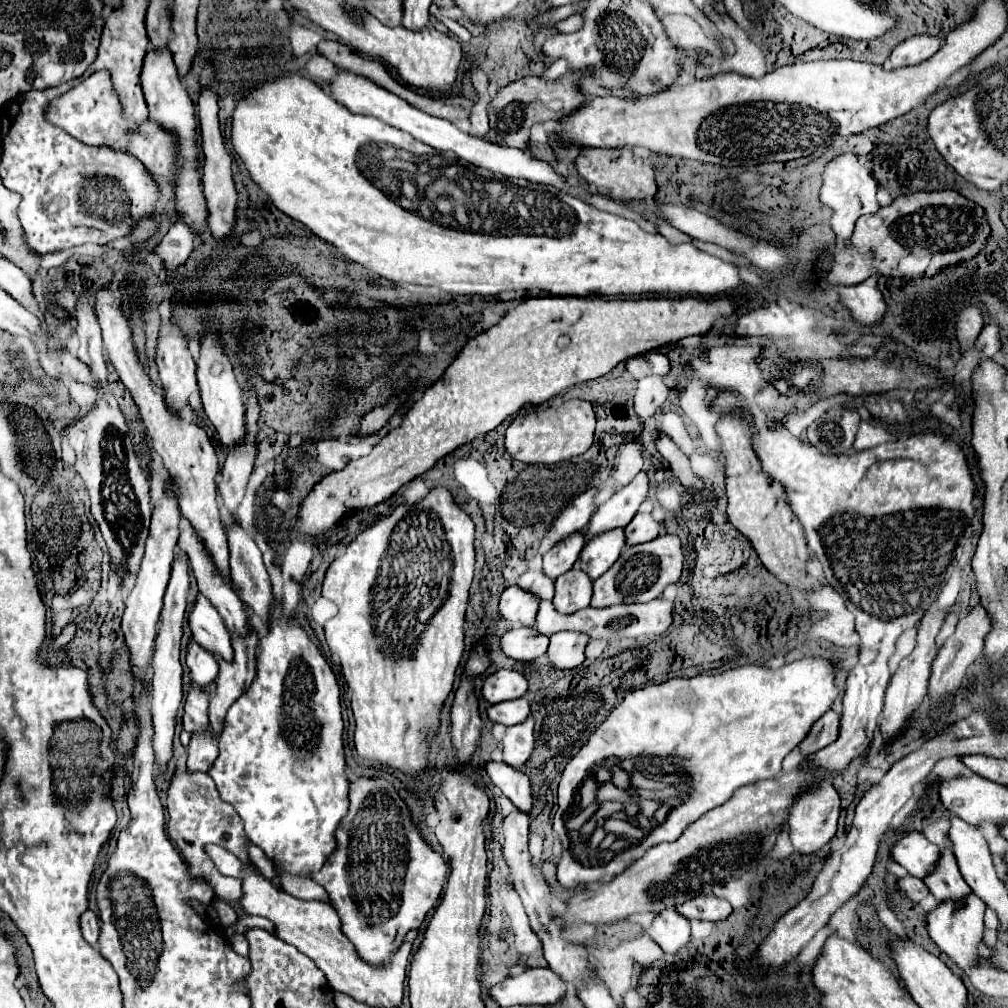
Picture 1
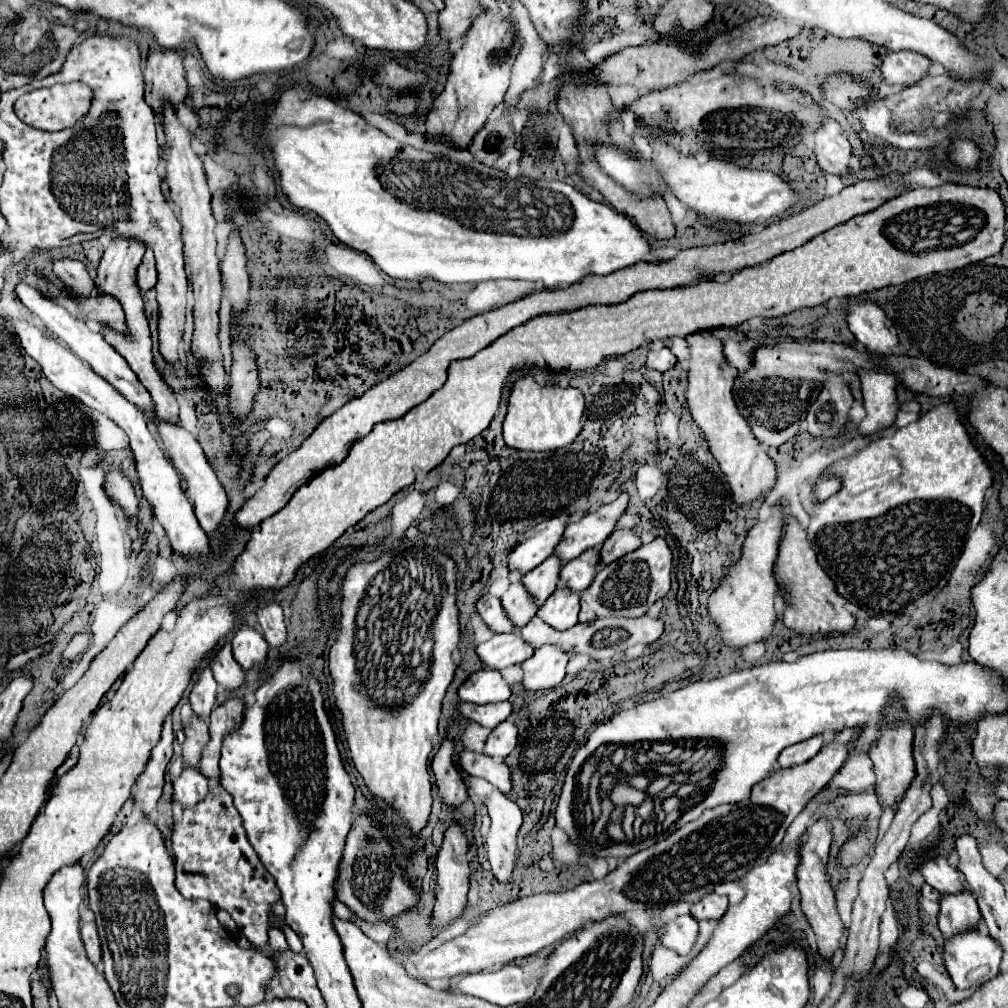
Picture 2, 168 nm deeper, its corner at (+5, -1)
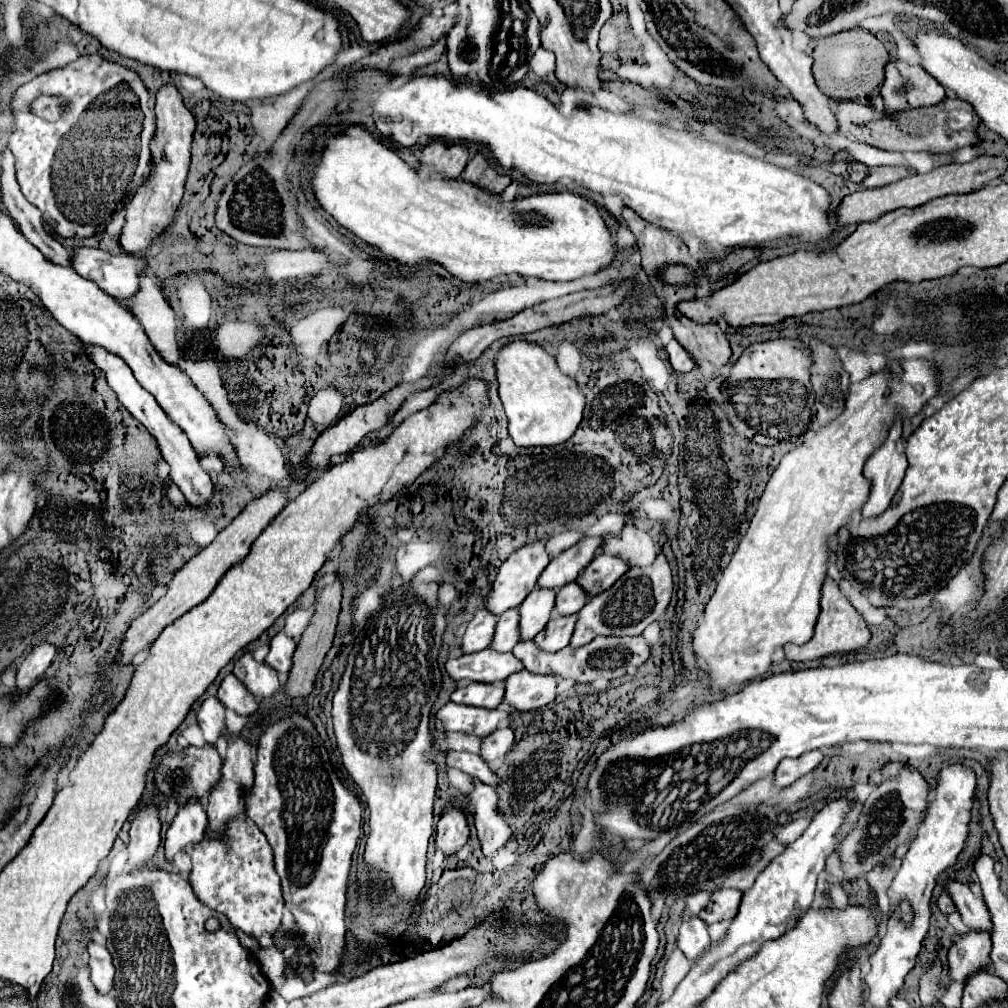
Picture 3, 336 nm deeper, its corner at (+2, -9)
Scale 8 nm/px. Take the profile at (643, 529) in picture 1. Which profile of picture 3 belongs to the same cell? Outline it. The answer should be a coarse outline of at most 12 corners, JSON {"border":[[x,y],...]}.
{"border":[[601,554],[575,582],[587,596],[611,588],[629,564]]}

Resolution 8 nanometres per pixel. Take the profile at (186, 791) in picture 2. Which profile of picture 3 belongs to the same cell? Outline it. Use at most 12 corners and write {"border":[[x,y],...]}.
{"border":[[199,802],[175,816],[165,858],[189,850],[205,836],[207,814]]}

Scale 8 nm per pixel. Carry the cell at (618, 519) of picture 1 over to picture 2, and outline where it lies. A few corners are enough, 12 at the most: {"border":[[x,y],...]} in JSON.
{"border":[[628,494],[568,524],[556,554],[564,562],[602,546],[628,508]]}

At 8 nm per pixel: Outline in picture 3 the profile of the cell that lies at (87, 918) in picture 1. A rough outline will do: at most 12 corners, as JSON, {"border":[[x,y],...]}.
{"border":[[89,942],[91,980],[101,994],[115,988],[115,966],[103,944]]}

